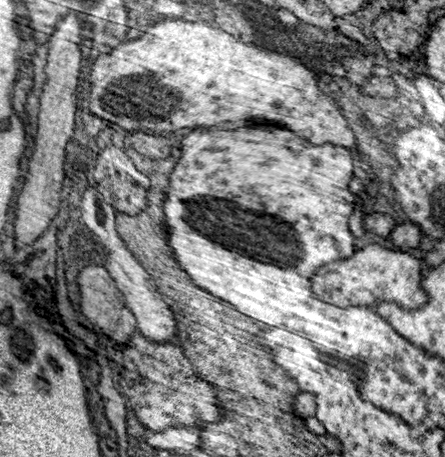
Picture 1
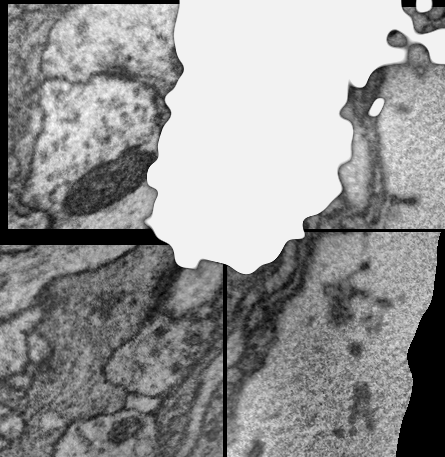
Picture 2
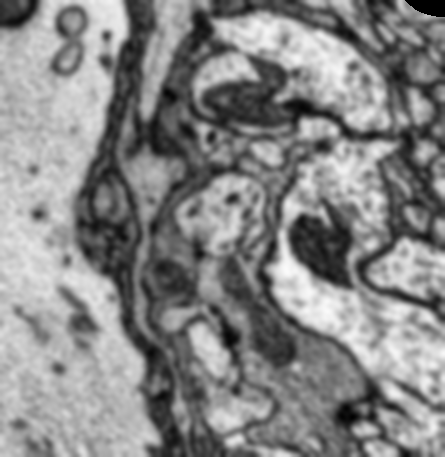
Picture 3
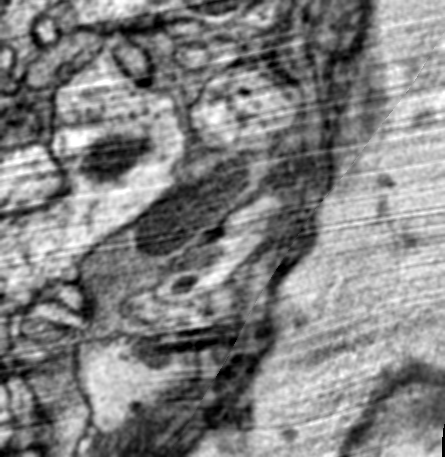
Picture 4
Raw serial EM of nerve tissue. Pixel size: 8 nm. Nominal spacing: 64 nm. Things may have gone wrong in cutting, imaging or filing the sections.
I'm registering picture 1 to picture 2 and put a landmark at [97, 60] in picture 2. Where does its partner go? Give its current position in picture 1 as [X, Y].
[287, 120]

